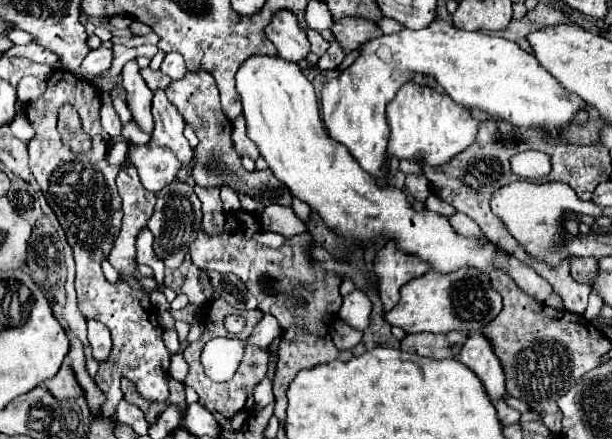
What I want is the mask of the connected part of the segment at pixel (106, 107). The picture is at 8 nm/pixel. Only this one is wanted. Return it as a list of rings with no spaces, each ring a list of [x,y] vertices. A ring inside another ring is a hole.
[[[101,94],[100,122],[110,137],[121,135],[123,125],[113,108],[109,94]]]

